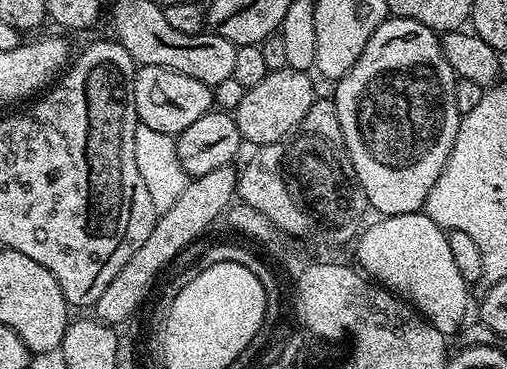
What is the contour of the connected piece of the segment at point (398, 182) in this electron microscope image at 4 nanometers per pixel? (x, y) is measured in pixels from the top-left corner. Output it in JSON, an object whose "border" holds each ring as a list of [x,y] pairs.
{"border":[[[393,16],[387,17],[386,21],[380,24],[380,28],[376,28],[376,32],[372,32],[364,52],[360,52],[360,60],[356,60],[356,64],[352,64],[352,68],[344,77],[337,79],[335,96],[332,99],[336,108],[336,120],[340,120],[340,132],[344,132],[346,151],[352,160],[354,174],[358,178],[358,183],[364,192],[371,211],[379,210],[377,213],[382,216],[416,214],[425,207],[428,192],[432,192],[440,172],[444,172],[446,161],[452,152],[454,141],[456,140],[460,115],[454,99],[455,81],[454,69],[450,67],[448,60],[442,55],[442,43],[439,35],[435,31],[429,30],[424,24],[416,24],[416,20]]]}

